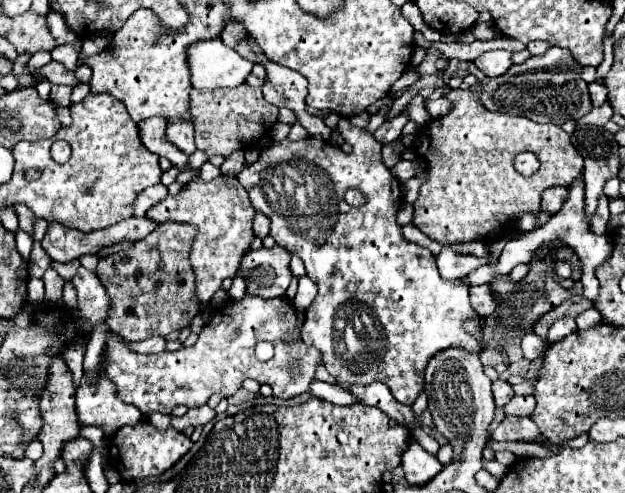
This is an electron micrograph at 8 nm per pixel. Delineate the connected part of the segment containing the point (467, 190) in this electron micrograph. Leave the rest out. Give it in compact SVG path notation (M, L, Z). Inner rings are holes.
M452 90L446 98L454 102L454 108L444 118L434 118L420 126L416 132L416 152L426 162L428 182L420 188L420 196L414 202L412 224L420 228L428 238L440 244L464 244L464 242L490 242L522 212L540 212L540 196L552 186L570 186L582 172L582 156L570 142L570 136L556 124L536 124L524 116L496 114L484 110L478 102L478 94L470 90ZM520 152L534 152L540 158L540 170L534 176L522 176L514 170L512 158Z

